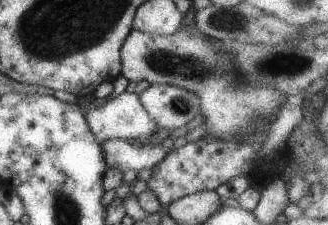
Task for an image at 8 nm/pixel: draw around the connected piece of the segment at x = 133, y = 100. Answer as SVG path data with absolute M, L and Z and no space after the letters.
M125 90L83 115L88 130L101 144L112 138L148 142L157 130L156 124L140 104L140 98L134 92Z

